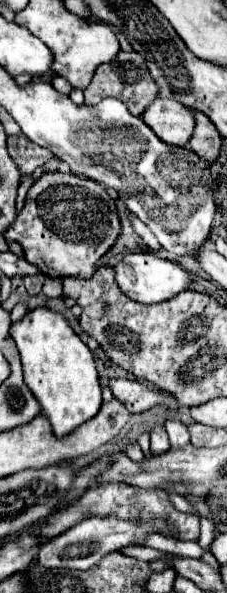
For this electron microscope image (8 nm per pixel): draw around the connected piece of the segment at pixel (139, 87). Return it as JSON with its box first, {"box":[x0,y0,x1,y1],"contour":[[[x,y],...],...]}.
{"box":[85,53,159,117],"contour":[[[133,53],[133,59],[131,61],[121,61],[121,59],[113,59],[109,63],[103,63],[101,67],[97,67],[95,75],[93,75],[93,81],[89,83],[89,87],[85,89],[85,105],[97,105],[99,101],[103,101],[105,97],[117,97],[121,99],[127,109],[141,117],[145,107],[157,99],[159,91],[157,91],[157,83],[153,81],[151,73],[147,71],[147,65],[145,65],[145,59],[139,55],[139,53]]]}

